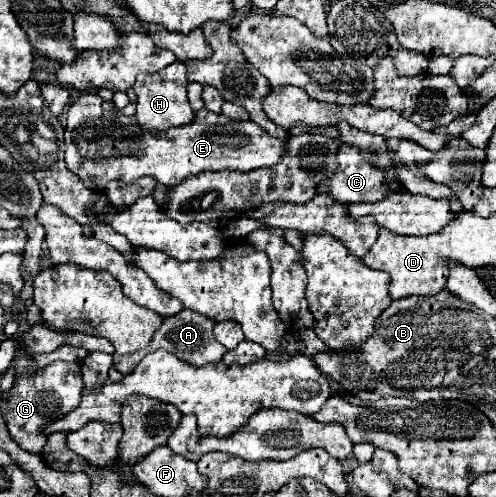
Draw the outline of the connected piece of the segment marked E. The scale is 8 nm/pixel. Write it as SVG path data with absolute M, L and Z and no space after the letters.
M84 93L78 97L70 109L68 109L68 125L66 125L66 165L68 169L82 179L82 183L88 189L102 191L102 187L108 181L124 181L124 183L134 183L136 179L150 175L158 183L166 187L174 187L180 181L184 181L188 175L196 175L202 171L222 171L222 169L232 169L232 171L254 171L262 167L272 167L280 163L284 151L288 149L288 139L274 139L270 137L262 127L258 127L252 121L232 121L224 115L216 115L208 111L206 107L198 111L198 117L194 123L184 125L184 127L172 127L168 131L144 131L138 127L134 117L118 115L118 113L108 113L102 109L102 99L96 93Z

